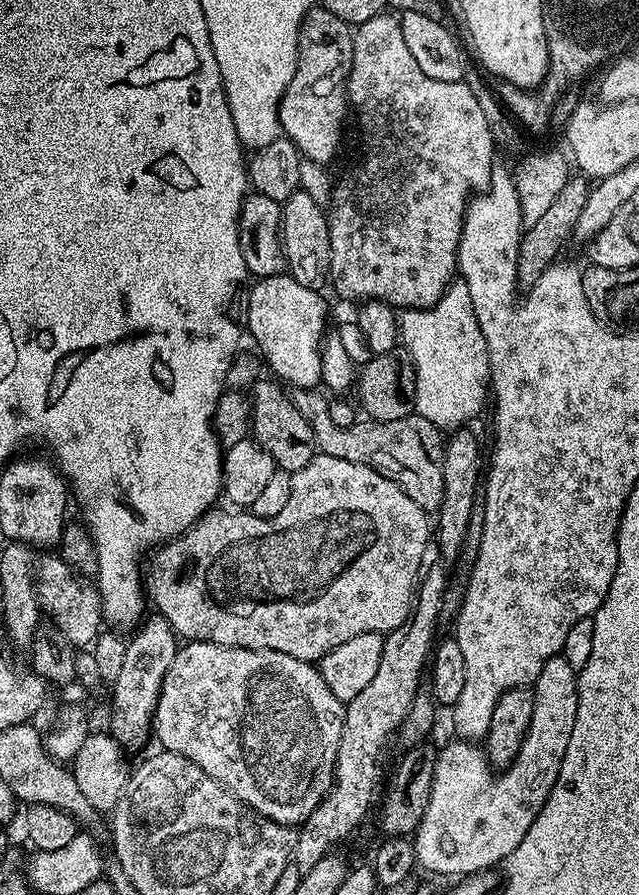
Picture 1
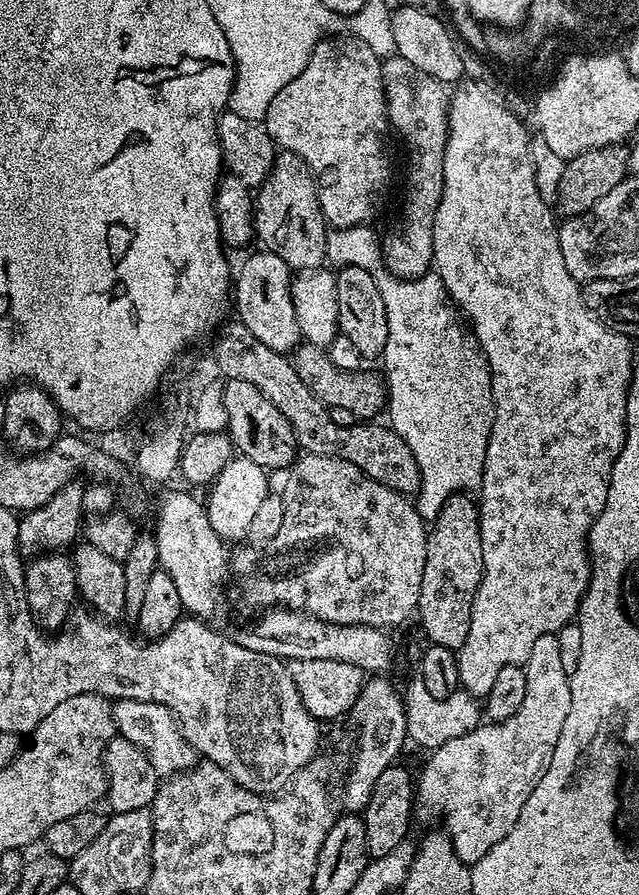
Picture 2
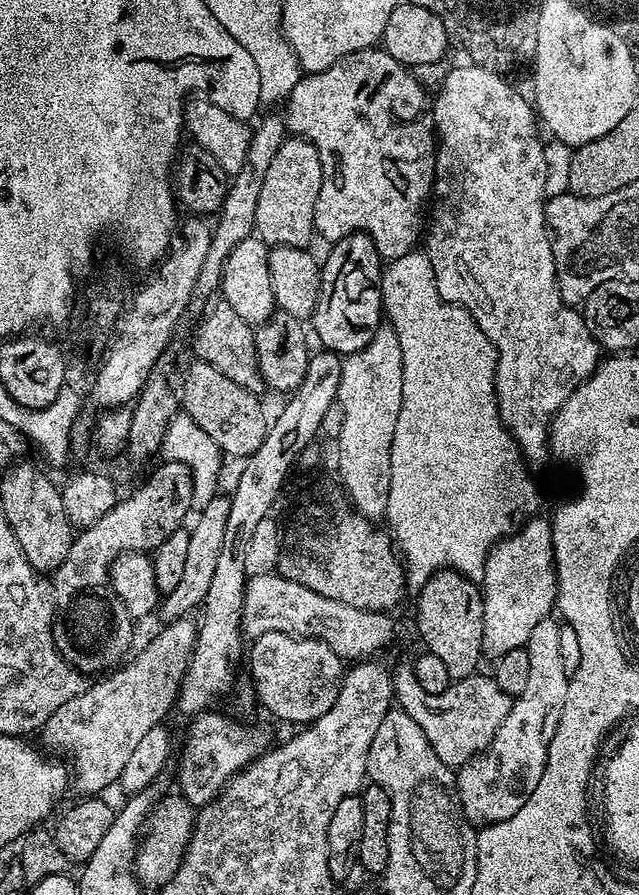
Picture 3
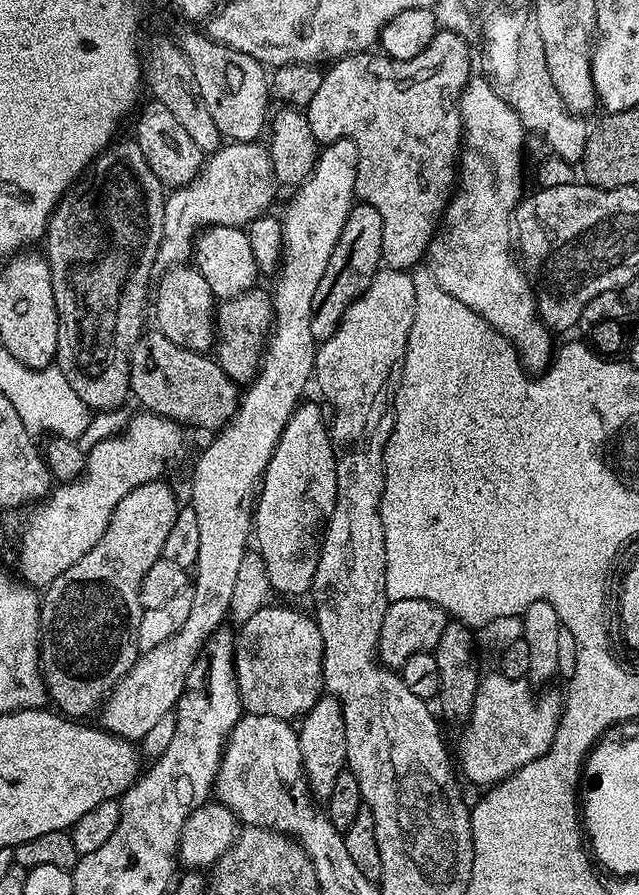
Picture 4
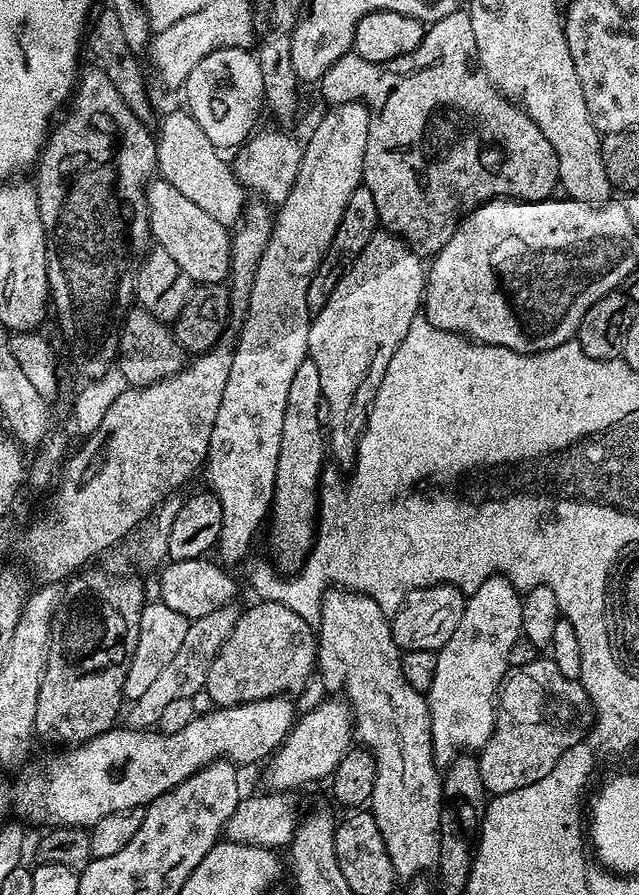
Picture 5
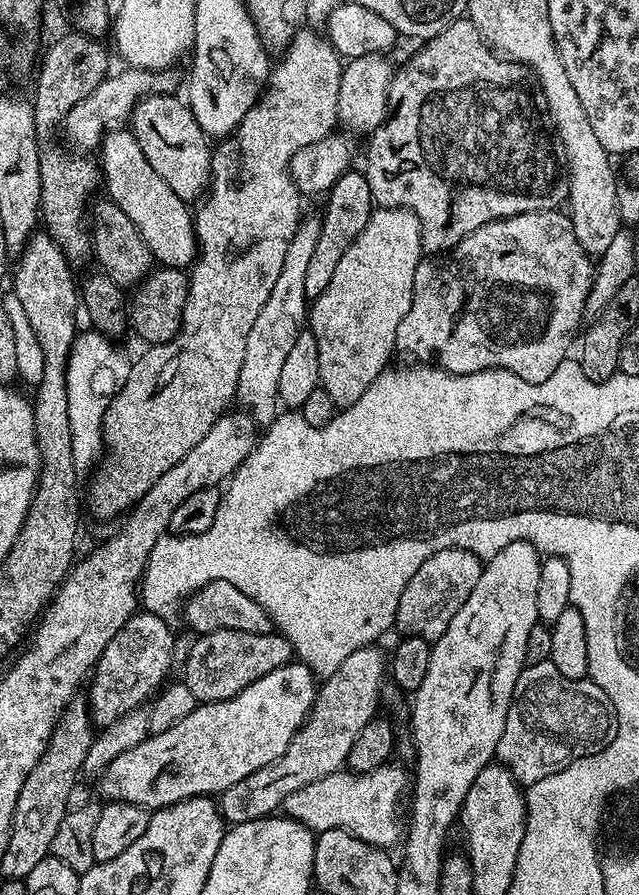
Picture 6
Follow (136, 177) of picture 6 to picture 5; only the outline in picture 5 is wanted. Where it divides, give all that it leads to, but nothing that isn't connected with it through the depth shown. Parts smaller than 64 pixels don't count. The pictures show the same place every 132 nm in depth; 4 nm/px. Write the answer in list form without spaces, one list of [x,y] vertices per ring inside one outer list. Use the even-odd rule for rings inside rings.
[[[159,178],[153,179],[147,185],[144,201],[148,204],[148,229],[152,231],[152,240],[159,248],[166,250],[166,254],[170,254],[170,258],[174,258],[174,262],[178,266],[182,266],[184,273],[193,282],[200,286],[216,286],[229,279],[232,267],[232,237],[229,229],[222,222],[210,218],[210,214],[206,214],[206,210],[194,206],[194,202],[190,202],[190,198],[178,194],[178,190],[174,190],[174,186],[170,186],[170,182]]]

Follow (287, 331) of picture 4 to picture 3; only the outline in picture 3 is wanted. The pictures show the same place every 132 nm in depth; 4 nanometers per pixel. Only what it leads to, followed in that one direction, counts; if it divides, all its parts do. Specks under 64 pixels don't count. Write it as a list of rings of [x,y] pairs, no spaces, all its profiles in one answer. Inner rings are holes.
[[[185,618],[165,623],[163,627],[164,629],[136,657],[133,655],[123,666],[101,675],[97,679],[100,680],[97,684],[89,683],[82,694],[58,706],[58,710],[54,710],[50,718],[46,718],[44,727],[39,729],[38,737],[40,736],[41,740],[39,743],[49,753],[65,752],[66,755],[72,756],[70,784],[73,789],[77,788],[80,791],[81,797],[92,798],[103,793],[100,792],[103,788],[108,788],[111,784],[113,787],[119,781],[126,761],[134,755],[138,742],[142,742],[142,737],[150,734],[150,730],[161,723],[165,719],[163,716],[177,703],[180,684],[184,680],[184,672],[188,668],[188,661],[192,658],[192,648],[196,644],[198,624],[195,619]]]

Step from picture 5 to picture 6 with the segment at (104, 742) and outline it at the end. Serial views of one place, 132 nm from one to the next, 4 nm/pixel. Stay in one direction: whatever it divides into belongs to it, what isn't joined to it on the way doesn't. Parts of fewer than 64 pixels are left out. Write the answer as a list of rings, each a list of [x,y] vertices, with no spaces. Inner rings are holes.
[[[289,662],[278,670],[270,670],[258,682],[246,686],[234,698],[219,700],[213,704],[197,703],[196,708],[178,726],[170,726],[162,734],[149,734],[138,746],[118,754],[116,758],[98,777],[100,792],[105,801],[137,804],[140,808],[155,810],[176,804],[179,800],[189,800],[195,796],[215,797],[230,790],[234,782],[242,782],[242,778],[250,778],[254,770],[262,770],[262,766],[270,766],[282,754],[286,754],[286,746],[294,738],[294,734],[304,724],[312,704],[316,701],[318,676],[299,662]]]

